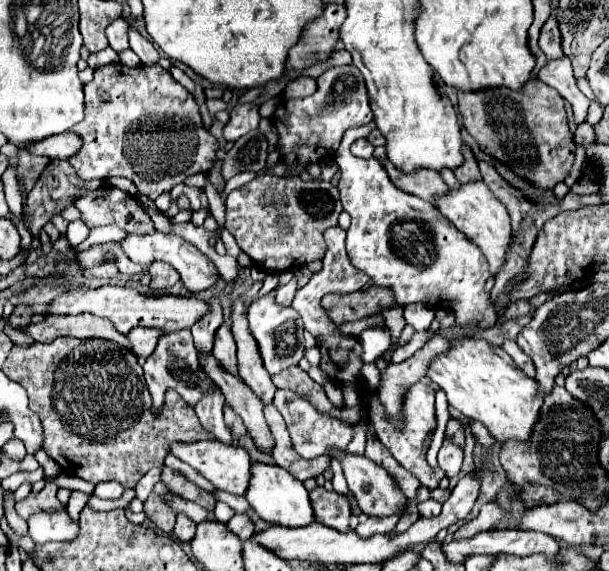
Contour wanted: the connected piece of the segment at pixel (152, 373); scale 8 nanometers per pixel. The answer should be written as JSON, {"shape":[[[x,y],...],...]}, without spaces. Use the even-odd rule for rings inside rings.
{"shape":[[[189,330],[163,332],[159,336],[159,342],[157,342],[153,354],[145,360],[143,372],[145,372],[145,380],[147,380],[147,386],[149,386],[151,398],[153,398],[151,412],[155,416],[161,414],[161,408],[165,404],[165,392],[167,390],[179,392],[179,396],[189,406],[195,406],[205,394],[209,394],[213,390],[211,378],[207,378],[207,374],[201,372],[201,366],[199,366],[199,360],[197,360],[197,350],[195,350],[195,344],[191,342],[191,332]]]}

